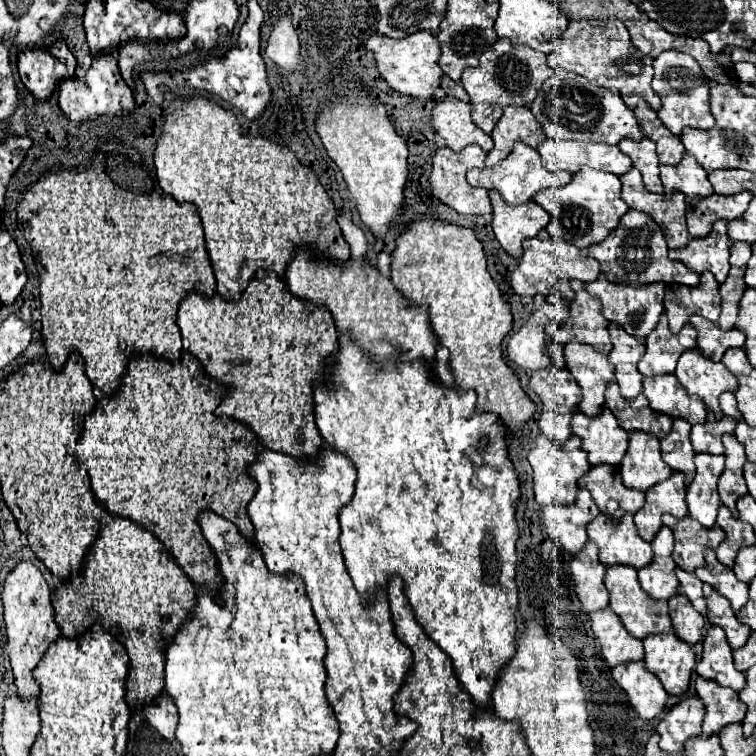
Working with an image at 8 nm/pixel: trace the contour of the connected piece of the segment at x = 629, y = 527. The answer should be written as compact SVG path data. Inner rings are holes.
M598 514L596 520L588 524L588 538L598 546L604 566L624 564L640 570L652 562L652 548L638 536L630 514L622 518Z

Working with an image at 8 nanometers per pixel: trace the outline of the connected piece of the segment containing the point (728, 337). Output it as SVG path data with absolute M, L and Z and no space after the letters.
M692 316L690 326L696 328L696 332L698 332L698 346L696 348L712 362L720 362L728 348L742 348L744 346L744 334L740 330L730 330L730 332L716 330L716 324L702 318L702 316Z

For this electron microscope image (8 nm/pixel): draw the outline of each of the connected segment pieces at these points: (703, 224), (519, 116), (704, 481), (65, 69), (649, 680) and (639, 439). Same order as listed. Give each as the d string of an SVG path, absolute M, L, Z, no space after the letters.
M740 192L734 196L712 194L710 198L688 200L686 222L688 222L690 238L708 236L712 232L712 226L716 220L740 218L746 212L750 200L752 200L752 194L748 194L748 192Z
M508 106L508 108L504 108L500 122L496 124L496 128L492 132L492 140L494 140L494 148L486 156L488 168L500 164L512 152L514 142L520 140L520 142L536 148L540 142L546 140L546 134L544 134L542 126L538 124L538 120L532 116L530 108Z
M696 454L696 478L686 490L688 516L700 522L704 528L716 524L716 514L720 508L716 482L724 470L724 456Z
M52 44L50 48L24 50L18 54L18 74L24 86L34 98L46 100L58 80L72 76L76 70L76 58L66 44Z
M626 662L626 664L618 664L618 666L612 668L612 678L614 678L616 684L626 692L628 704L630 704L632 710L638 714L638 718L642 718L642 720L654 720L656 716L662 714L668 694L662 690L658 678L654 678L654 676L644 668L644 662Z
M644 432L630 434L628 454L620 466L624 486L646 492L648 488L668 480L672 476L670 466L662 460L660 440Z

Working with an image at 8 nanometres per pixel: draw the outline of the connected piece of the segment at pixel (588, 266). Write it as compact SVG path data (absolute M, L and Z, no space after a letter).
M528 238L522 242L524 246L524 254L520 258L518 268L512 274L512 290L518 296L548 296L548 294L560 294L560 286L562 282L570 282L570 280L582 280L582 282L592 282L600 276L600 264L586 256L580 248L572 246L570 242L558 238L548 238L548 240L540 240L540 238Z

